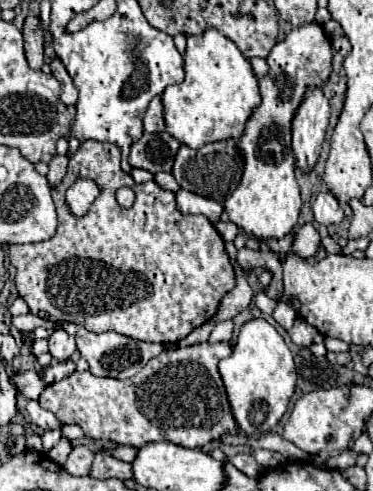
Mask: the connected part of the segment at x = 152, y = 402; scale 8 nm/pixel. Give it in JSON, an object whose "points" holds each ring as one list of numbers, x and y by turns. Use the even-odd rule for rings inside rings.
{"points":[[201,343,193,347,165,349,131,379,95,377,89,371,51,383,39,397,39,405,63,423,79,425,87,437,119,445,141,447,149,441,169,441,197,449,235,429,227,393,217,363,231,355,229,343]]}

